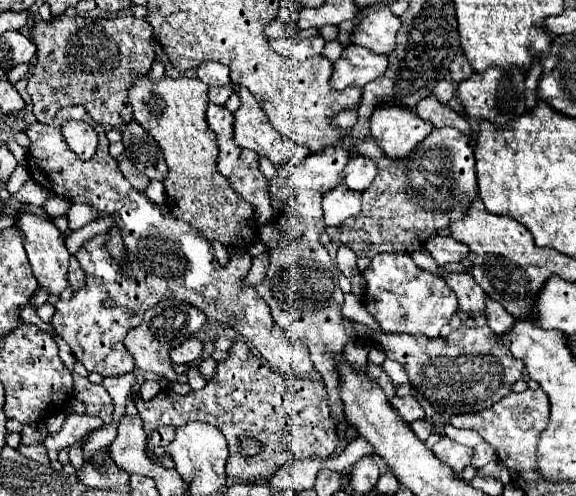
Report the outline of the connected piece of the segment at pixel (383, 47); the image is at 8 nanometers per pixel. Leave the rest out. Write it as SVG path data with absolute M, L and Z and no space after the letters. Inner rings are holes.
M371 5L363 9L363 19L353 29L351 41L375 53L387 55L395 49L395 37L399 33L399 27L401 19L391 13L389 5Z

